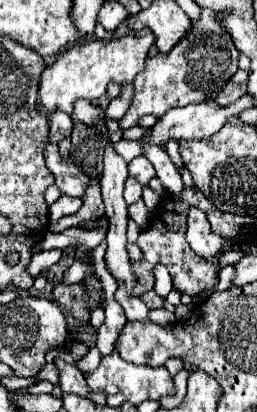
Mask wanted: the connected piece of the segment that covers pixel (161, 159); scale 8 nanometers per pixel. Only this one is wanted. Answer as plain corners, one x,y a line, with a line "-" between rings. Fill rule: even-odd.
146,144
144,146
144,156
152,162
152,166
156,170
156,176
162,180
164,188
172,196
180,196
182,194
182,188
184,188
184,182
182,182
180,172
172,164
170,156
166,154
166,150
160,148
160,146
154,146
154,144

